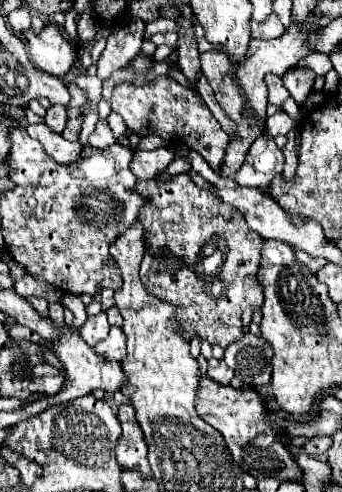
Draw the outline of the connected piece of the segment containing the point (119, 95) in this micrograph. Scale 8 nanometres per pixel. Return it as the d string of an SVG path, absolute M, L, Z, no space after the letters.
M156 77L154 81L140 87L122 81L120 85L116 85L112 93L112 109L124 119L128 129L136 135L158 135L164 141L172 143L180 137L180 143L186 143L190 149L198 151L214 171L216 165L220 165L220 159L224 159L228 135L222 131L220 123L214 119L202 97L170 77Z

